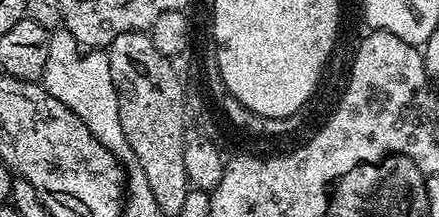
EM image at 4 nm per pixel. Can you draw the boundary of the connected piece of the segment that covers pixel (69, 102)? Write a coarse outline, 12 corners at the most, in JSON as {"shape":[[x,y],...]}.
{"shape":[[53,31],[40,85],[123,163],[105,49]]}

